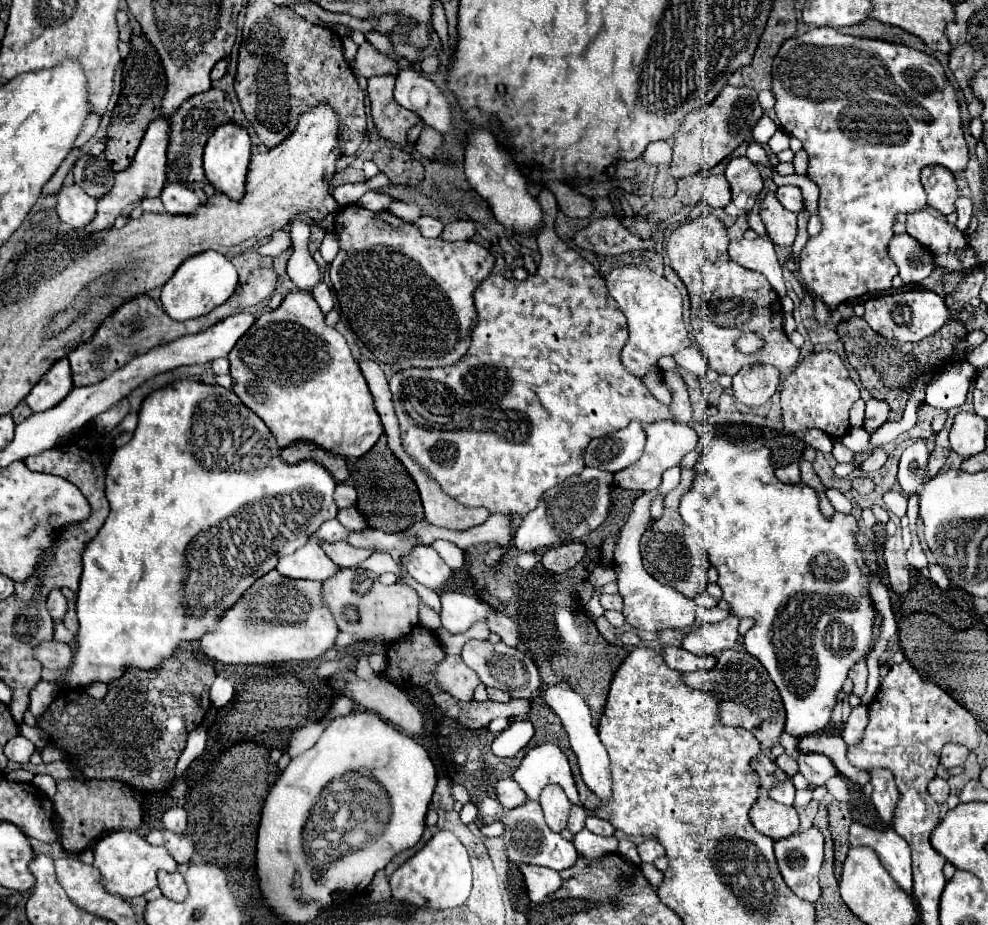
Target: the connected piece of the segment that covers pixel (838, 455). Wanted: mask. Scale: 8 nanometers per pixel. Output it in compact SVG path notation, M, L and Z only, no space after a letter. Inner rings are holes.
M833 440L833 456L837 462L847 462L853 460L853 452L849 448L845 448L839 440Z

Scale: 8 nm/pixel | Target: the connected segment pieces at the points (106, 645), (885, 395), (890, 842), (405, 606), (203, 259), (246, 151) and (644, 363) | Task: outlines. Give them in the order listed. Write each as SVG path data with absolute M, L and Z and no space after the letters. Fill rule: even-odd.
M177 382L173 386L161 388L151 392L141 406L139 412L139 424L133 434L133 438L115 450L111 464L107 468L107 500L111 504L111 512L101 526L101 530L85 544L83 550L83 576L77 592L77 604L75 612L79 618L79 630L75 634L75 654L69 668L59 672L59 678L55 680L57 688L87 688L93 682L109 684L111 680L117 680L123 676L127 668L139 668L139 670L155 670L161 666L163 660L171 658L175 650L183 642L199 642L211 626L219 622L223 612L237 604L239 598L249 590L251 584L255 584L263 574L273 570L277 566L277 558L283 554L291 554L293 550L301 548L315 530L325 520L331 520L337 516L337 504L333 498L337 482L333 476L321 468L321 464L313 460L303 460L301 464L285 464L279 456L279 446L275 442L275 436L265 426L265 422L251 412L237 396L235 392L221 388L221 386L209 386L201 382ZM191 576L191 590L183 590L185 580Z
M857 316L847 322L841 322L837 326L837 332L845 344L847 360L857 370L863 388L867 388L873 398L881 398L887 404L891 404L893 412L903 412L907 392L913 386L915 378L919 374L935 372L953 354L957 340L961 340L967 334L967 330L961 324L947 322L943 328L939 328L939 332L927 336L925 340L919 340L917 344L901 344L897 340L893 342L885 340L883 336L877 336L877 332L873 332L869 324Z
M859 822L851 824L849 830L849 846L867 846L877 852L881 864L895 878L895 882L911 894L911 852L905 840L889 830L873 830Z
M343 568L343 572L337 572L337 576L323 582L323 596L329 604L339 630L355 634L359 640L395 640L397 632L407 634L417 626L419 618L419 606L423 604L421 596L415 588L395 582L391 586L385 586L379 582L377 574L367 572L363 568ZM365 582L371 586L365 592Z
M207 250L201 254L189 256L177 268L177 272L165 282L165 286L161 288L161 304L163 304L163 310L177 322L199 318L209 314L219 304L223 304L235 292L237 282L239 282L237 270L231 264L231 260L227 260L223 254L215 250Z
M223 124L221 128L217 128L217 132L209 138L205 146L205 156L203 156L205 176L217 192L229 196L231 200L241 200L245 196L249 160L251 160L251 140L247 130L237 124Z
M625 264L613 268L607 274L605 284L609 296L617 302L617 308L627 318L629 340L623 348L621 360L631 374L643 376L659 356L673 356L677 350L691 346L691 338L683 322L683 298L673 282L655 274L645 264Z

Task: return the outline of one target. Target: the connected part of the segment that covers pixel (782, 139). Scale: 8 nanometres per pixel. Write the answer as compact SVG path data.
M777 130L767 144L769 144L769 148L771 148L773 154L779 154L781 150L787 150L789 148L789 134L783 132L783 130Z

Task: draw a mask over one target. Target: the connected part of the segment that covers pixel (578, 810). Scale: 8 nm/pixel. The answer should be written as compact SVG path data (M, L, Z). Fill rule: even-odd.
M573 804L571 806L571 816L569 816L569 824L567 824L567 828L571 830L571 834L577 834L583 826L585 826L585 818L587 818L587 814L585 814L585 810L581 808L581 806L577 806L577 804Z

